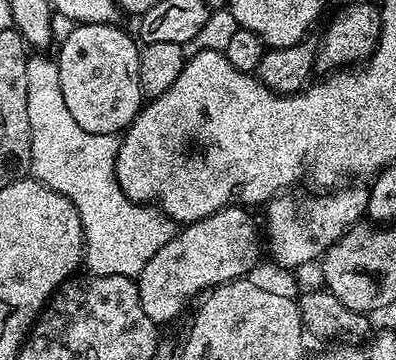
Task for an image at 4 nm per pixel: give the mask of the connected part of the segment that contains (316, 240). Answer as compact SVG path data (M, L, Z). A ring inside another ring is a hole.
M352 183L349 189L344 189L345 187L337 187L331 191L321 192L320 197L288 197L292 195L277 195L272 198L271 201L267 202L266 208L263 210L264 213L264 225L268 228L268 237L266 233L266 249L272 252L272 257L277 261L278 264L281 265L284 269L289 269L289 271L295 270L297 266L305 264L308 261L316 261L317 258L323 254L324 250L328 248L328 246L332 245L342 234L344 234L348 229L352 228L353 225L357 224L365 216L367 207L368 207L368 189L362 187L359 189L359 184Z

